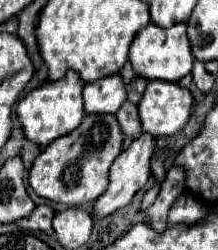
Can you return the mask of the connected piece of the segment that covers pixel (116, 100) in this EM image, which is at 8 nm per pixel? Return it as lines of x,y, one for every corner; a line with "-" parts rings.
118,74
100,78
100,82
84,84
82,90
86,114
116,114
126,100
126,86

